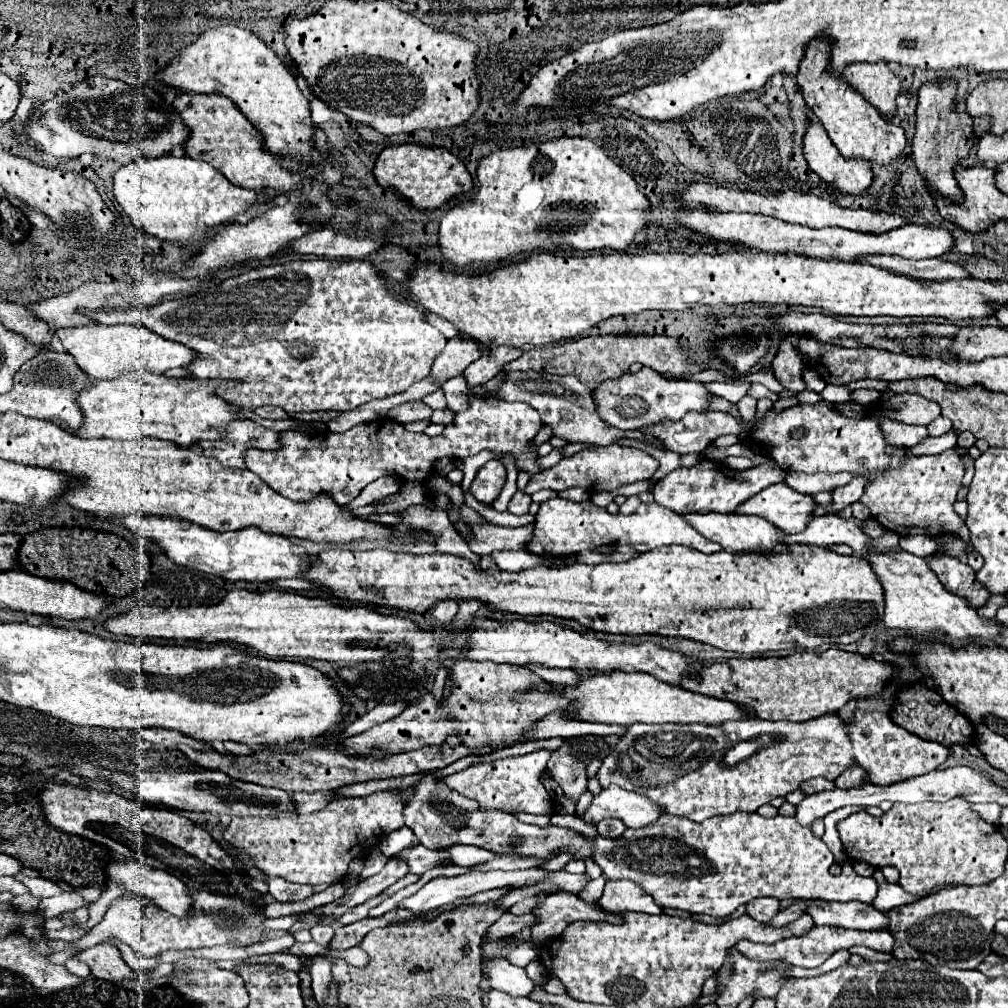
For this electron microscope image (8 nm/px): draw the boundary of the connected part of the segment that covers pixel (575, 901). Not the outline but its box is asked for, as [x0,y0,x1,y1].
[531,891,619,943]

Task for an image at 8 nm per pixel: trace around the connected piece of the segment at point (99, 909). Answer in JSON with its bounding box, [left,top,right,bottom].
[45,858,191,942]

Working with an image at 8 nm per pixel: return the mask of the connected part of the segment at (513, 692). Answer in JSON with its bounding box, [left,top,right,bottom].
[345,661,569,757]

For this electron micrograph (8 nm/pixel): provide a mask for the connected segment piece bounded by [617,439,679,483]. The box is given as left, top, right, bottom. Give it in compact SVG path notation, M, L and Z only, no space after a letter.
M627 439L627 441L617 441L617 445L633 447L633 449L641 449L643 453L647 453L647 455L651 455L651 457L655 457L655 459L659 461L659 469L657 469L650 478L653 483L656 483L659 479L665 477L671 469L675 469L675 467L679 465L679 455L677 455L677 453L663 451L663 449L653 447L653 445L645 445L643 441L631 441L631 439Z

